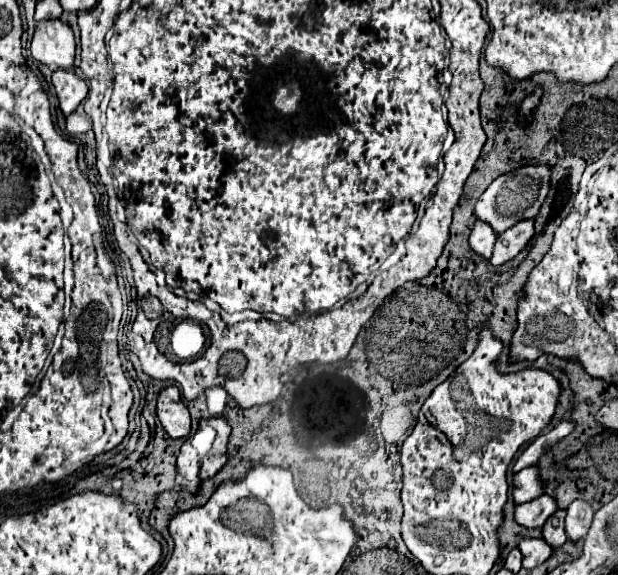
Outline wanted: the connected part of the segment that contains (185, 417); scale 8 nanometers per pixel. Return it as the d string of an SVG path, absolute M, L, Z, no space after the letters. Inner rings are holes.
M164 387L158 395L156 415L170 437L186 437L190 433L190 413L180 397L178 387Z

